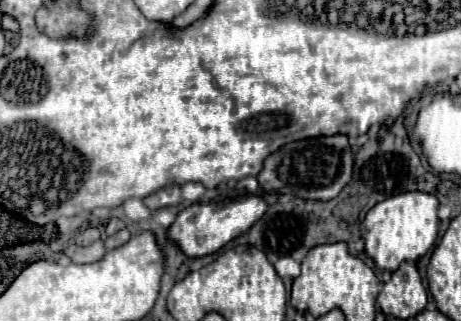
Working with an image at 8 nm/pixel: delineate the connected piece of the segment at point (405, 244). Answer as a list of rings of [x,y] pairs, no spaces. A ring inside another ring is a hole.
[[[421,191],[401,193],[381,201],[373,209],[369,209],[367,217],[361,223],[361,235],[365,241],[365,253],[375,261],[375,265],[383,271],[395,271],[403,261],[421,259],[437,241],[439,219],[437,219],[439,201]]]

